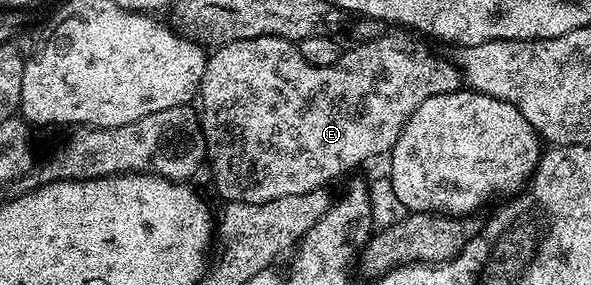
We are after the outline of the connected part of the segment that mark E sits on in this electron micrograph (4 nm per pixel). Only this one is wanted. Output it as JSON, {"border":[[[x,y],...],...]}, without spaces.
{"border":[[[401,34],[405,36],[384,36],[366,39],[361,42],[358,48],[342,51],[341,57],[331,66],[315,66],[303,58],[300,47],[294,41],[275,38],[274,36],[260,36],[259,38],[247,38],[239,42],[220,45],[217,52],[208,57],[205,61],[205,73],[201,79],[201,90],[199,93],[199,115],[201,118],[201,129],[205,135],[205,154],[207,164],[213,167],[213,176],[217,179],[217,188],[226,197],[226,201],[247,202],[248,204],[262,204],[263,202],[275,202],[275,198],[287,198],[289,194],[307,194],[316,188],[329,186],[332,180],[340,178],[344,172],[373,160],[376,156],[384,157],[392,153],[395,142],[407,126],[411,114],[427,102],[427,98],[435,98],[439,94],[458,91],[463,81],[460,71],[452,59],[444,60],[436,56],[427,45],[424,39],[413,34]]]}

